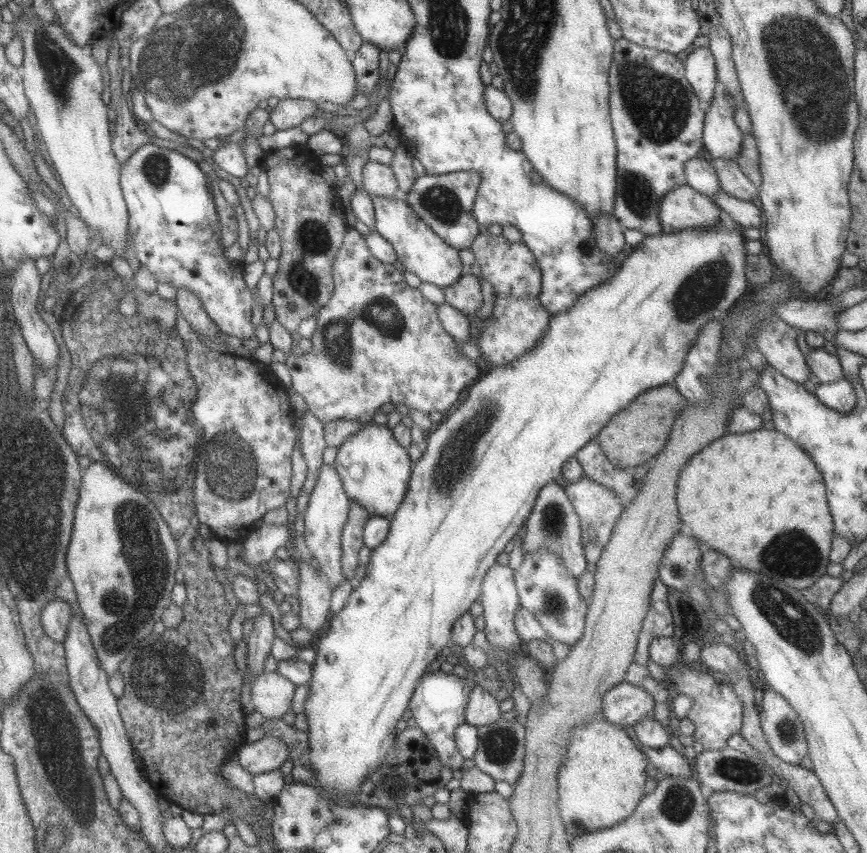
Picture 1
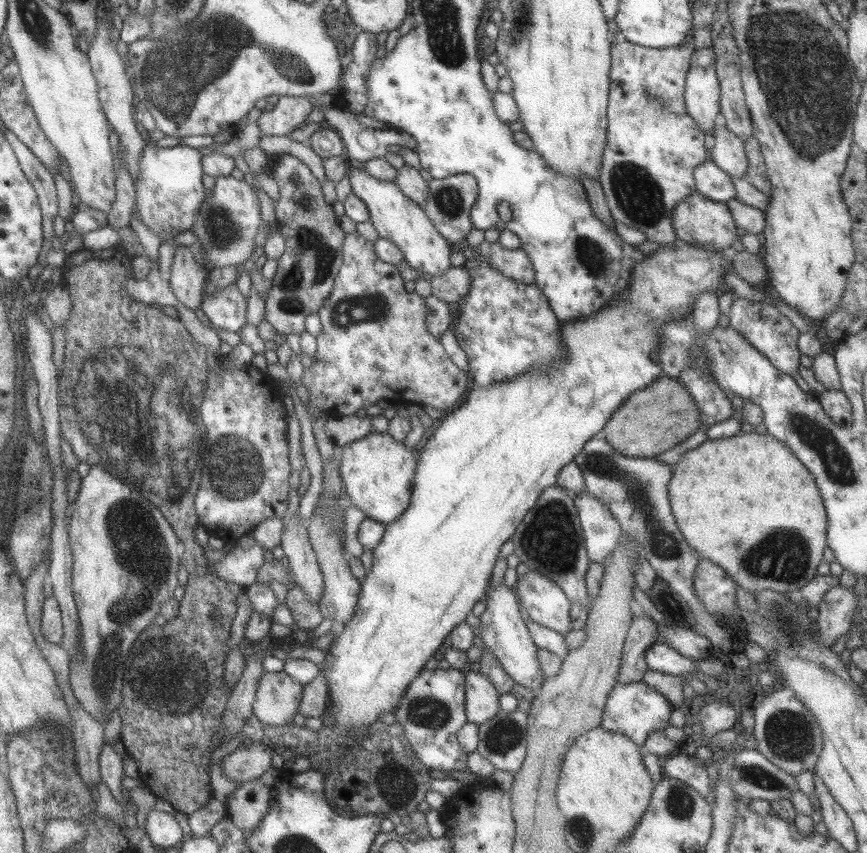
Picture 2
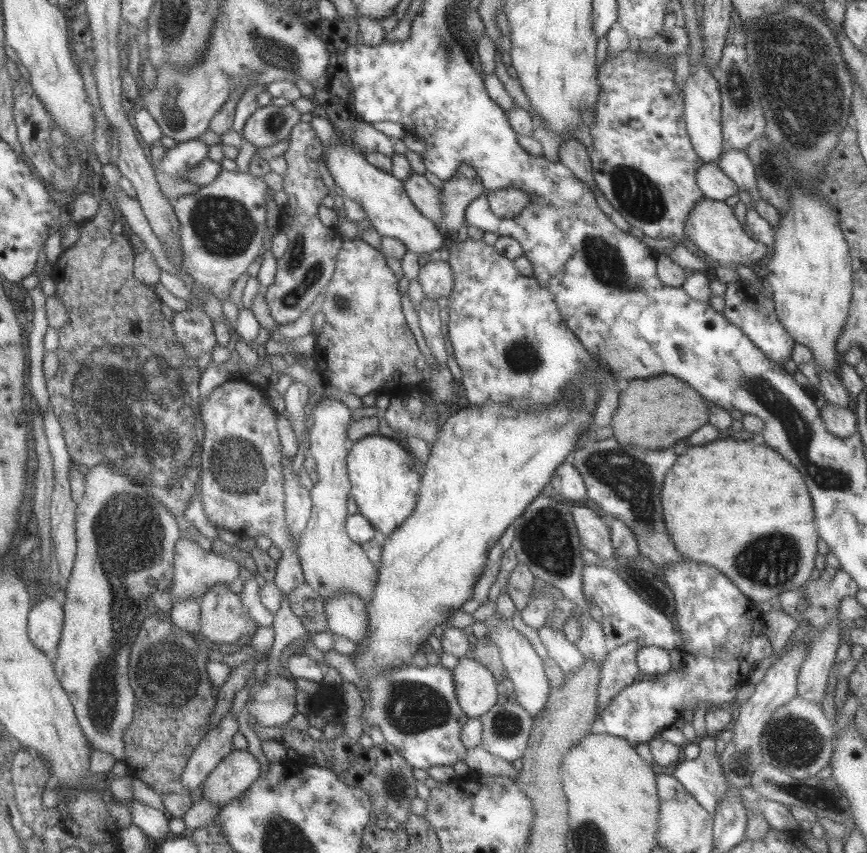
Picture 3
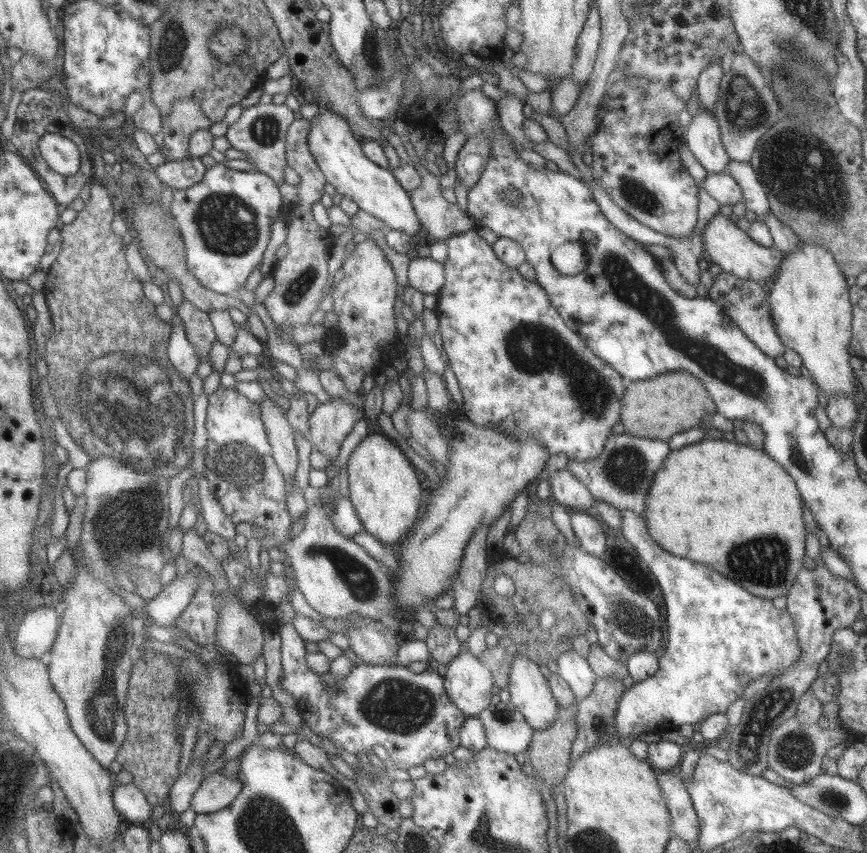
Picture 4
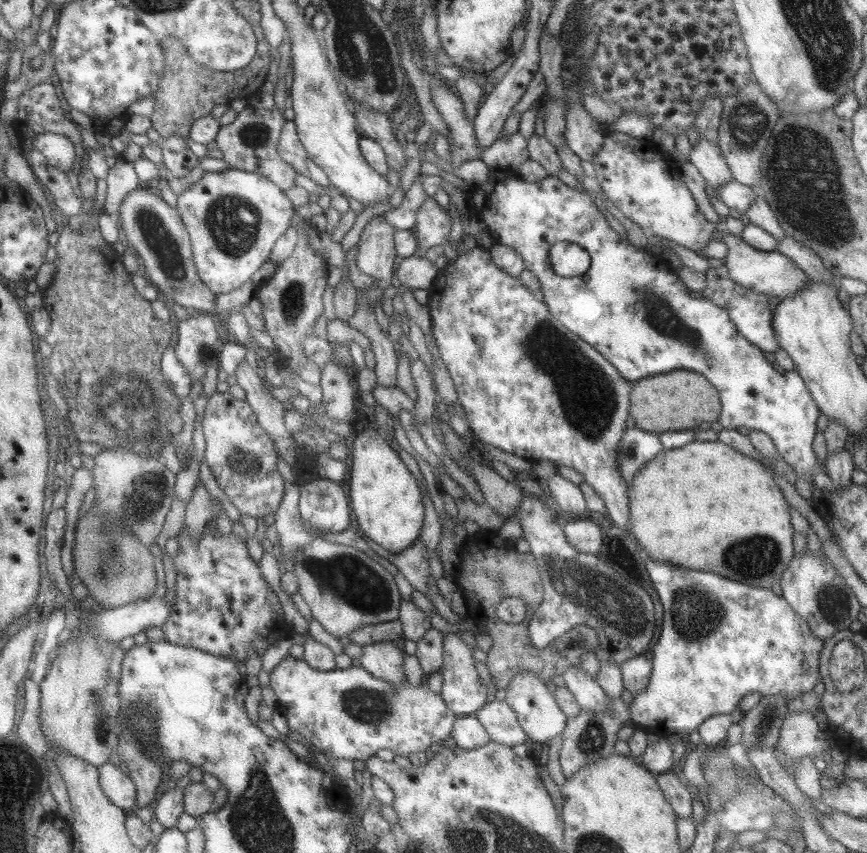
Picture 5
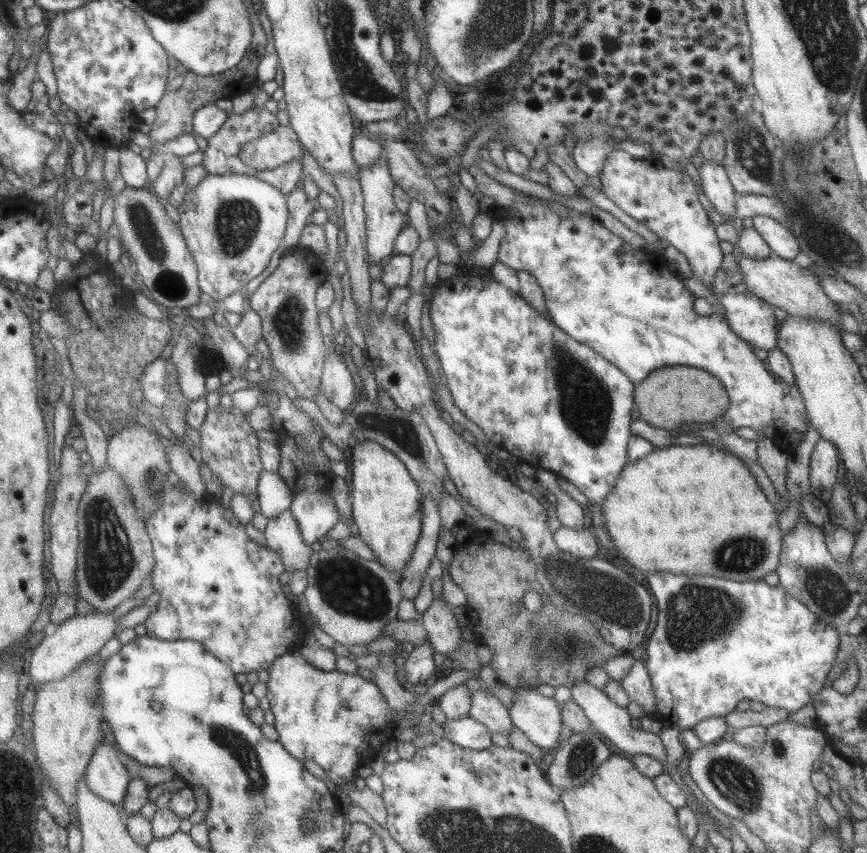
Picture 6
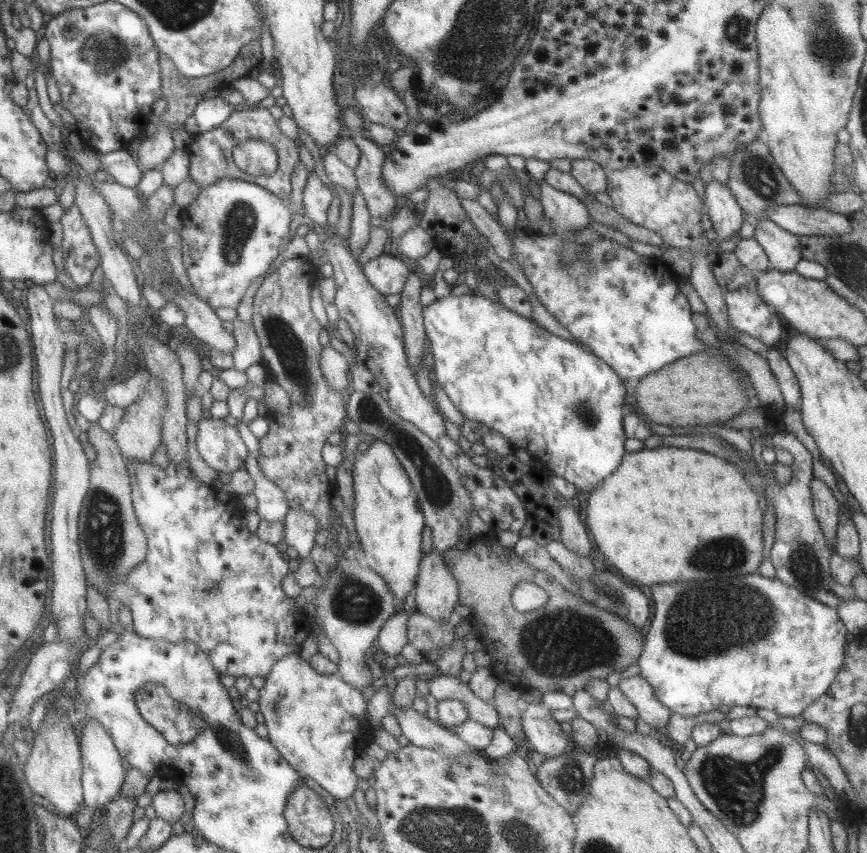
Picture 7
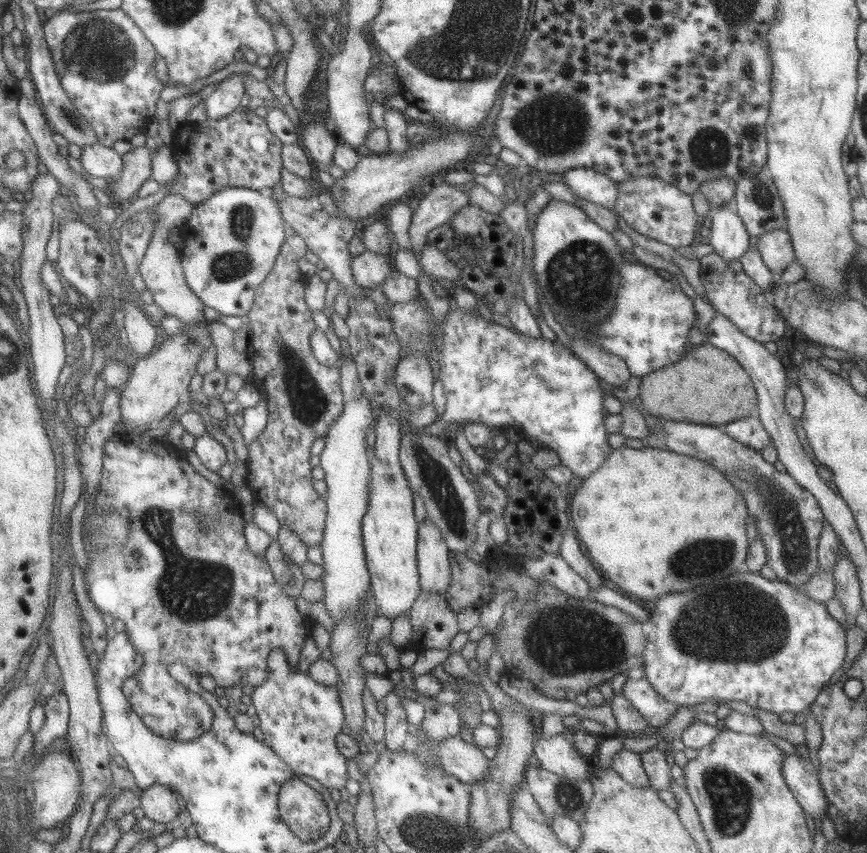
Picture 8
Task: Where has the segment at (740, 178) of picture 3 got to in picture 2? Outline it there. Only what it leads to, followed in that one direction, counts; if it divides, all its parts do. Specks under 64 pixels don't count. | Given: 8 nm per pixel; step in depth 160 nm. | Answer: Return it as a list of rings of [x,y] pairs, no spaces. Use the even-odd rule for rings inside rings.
[[[721,112],[715,117],[711,136],[714,143],[710,151],[711,162],[729,177],[745,177],[747,158],[744,152],[744,142],[727,131]]]

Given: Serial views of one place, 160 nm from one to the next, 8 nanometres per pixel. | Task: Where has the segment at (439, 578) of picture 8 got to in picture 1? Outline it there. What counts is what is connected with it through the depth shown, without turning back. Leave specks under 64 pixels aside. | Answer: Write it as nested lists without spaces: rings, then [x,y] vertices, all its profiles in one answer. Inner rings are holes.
[[[471,686],[464,711],[465,723],[473,727],[483,727],[497,722],[501,716],[499,701],[482,686]]]

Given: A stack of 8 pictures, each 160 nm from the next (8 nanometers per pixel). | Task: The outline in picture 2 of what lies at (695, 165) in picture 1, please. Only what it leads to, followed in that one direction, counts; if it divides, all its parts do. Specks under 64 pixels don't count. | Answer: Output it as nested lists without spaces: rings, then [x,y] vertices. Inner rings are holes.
[[[703,162],[693,169],[696,191],[706,199],[727,203],[736,198],[732,177],[720,170],[713,162]]]

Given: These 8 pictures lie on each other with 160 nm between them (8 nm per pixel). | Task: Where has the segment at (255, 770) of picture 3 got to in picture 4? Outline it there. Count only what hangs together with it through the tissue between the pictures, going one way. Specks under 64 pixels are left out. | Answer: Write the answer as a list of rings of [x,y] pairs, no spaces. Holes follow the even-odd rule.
[[[215,771],[201,779],[190,800],[190,809],[197,816],[221,811],[233,802],[240,791],[240,782],[236,775],[229,776],[232,777],[225,777],[220,771]]]

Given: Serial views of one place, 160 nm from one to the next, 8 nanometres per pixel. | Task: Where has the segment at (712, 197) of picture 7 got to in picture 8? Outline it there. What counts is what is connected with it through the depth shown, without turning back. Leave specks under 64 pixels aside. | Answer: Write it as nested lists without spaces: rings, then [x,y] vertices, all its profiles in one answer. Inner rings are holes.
[[[727,204],[710,209],[710,233],[706,242],[723,260],[739,260],[748,251],[749,236],[743,221],[731,211]]]

